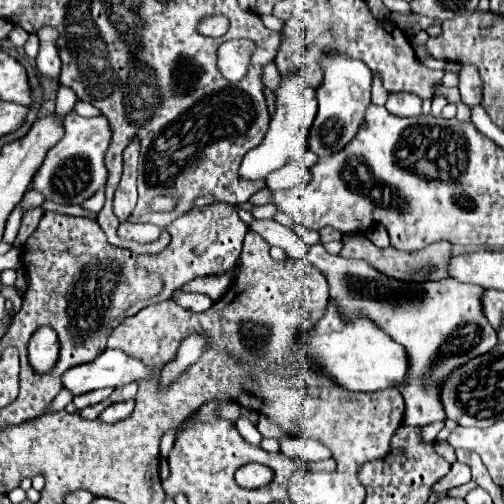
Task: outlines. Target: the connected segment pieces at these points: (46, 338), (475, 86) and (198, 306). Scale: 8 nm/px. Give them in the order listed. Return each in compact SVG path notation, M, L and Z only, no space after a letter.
M40 327L32 339L30 339L30 349L28 349L28 357L32 367L36 369L36 373L44 373L50 371L58 359L58 337L56 331L52 331L52 327Z
M462 65L460 95L466 105L480 105L480 99L482 99L480 77L478 77L478 69L472 65Z
M178 293L176 303L188 311L196 311L202 313L206 309L212 307L212 301L206 295L192 295L192 293Z

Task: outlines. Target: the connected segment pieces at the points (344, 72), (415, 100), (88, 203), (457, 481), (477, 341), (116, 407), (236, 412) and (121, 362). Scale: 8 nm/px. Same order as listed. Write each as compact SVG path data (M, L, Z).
M328 51L320 61L324 79L318 87L318 115L308 133L308 147L318 155L332 155L344 149L356 135L360 123L364 121L364 111L370 103L372 73L366 63L346 59L336 51Z
M396 93L388 97L384 107L398 117L418 117L422 113L422 99L408 93Z
M100 187L90 199L86 199L86 201L82 203L82 207L88 209L88 211L92 211L92 213L98 213L102 205L104 205L104 187Z
M454 463L450 473L432 487L432 493L434 495L446 495L452 487L458 487L458 485L464 485L470 481L470 467L468 465L462 465L462 463Z
M320 243L310 247L306 261L324 273L330 285L330 295L342 307L344 317L366 315L394 341L406 347L412 367L408 369L408 385L400 387L406 401L404 425L424 427L434 421L444 421L444 409L440 407L440 383L450 371L464 365L472 357L488 353L498 343L498 333L482 311L484 289L456 279L418 285L408 283L404 287L404 283L376 273L366 261L326 253Z
M134 399L130 401L120 401L120 403L114 403L110 407L106 407L98 419L106 421L106 423L116 423L116 421L122 421L124 417L128 417L130 413L134 411Z
M235 402L229 403L218 409L218 414L222 418L235 424L240 416L240 407Z
M106 349L100 359L68 369L62 375L62 387L68 389L72 397L78 397L102 387L122 387L144 377L150 377L150 369L140 363L140 359Z

